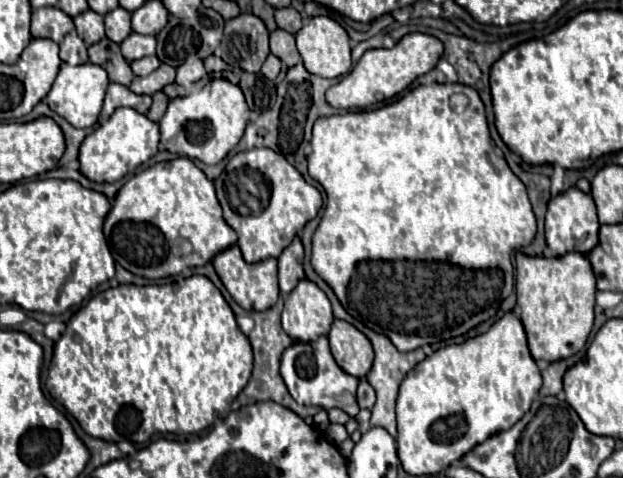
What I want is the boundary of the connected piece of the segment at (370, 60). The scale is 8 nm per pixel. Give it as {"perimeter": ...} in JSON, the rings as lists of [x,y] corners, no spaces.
{"perimeter":[[[409,32],[393,48],[367,50],[361,56],[361,60],[357,62],[357,66],[347,74],[347,78],[343,76],[335,86],[331,86],[327,90],[327,94],[325,94],[327,102],[335,108],[347,108],[347,110],[349,108],[355,108],[355,110],[371,108],[371,106],[375,106],[383,100],[389,100],[389,98],[397,96],[417,76],[433,70],[441,56],[443,56],[443,42],[441,40],[437,40],[429,34]]]}

